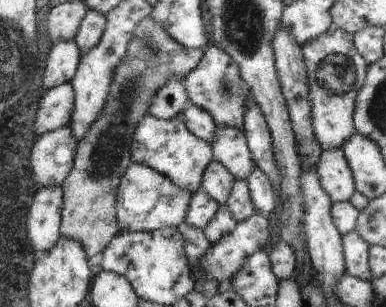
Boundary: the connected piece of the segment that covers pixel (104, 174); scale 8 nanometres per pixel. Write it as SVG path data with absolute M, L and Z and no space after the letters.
M149 16L135 26L133 37L127 44L127 53L114 69L99 117L76 143L71 169L60 185L62 206L59 235L75 240L82 247L87 260L101 253L109 240L119 233L114 201L120 177L131 162L129 148L137 120L147 114L146 105L151 96L169 78L183 80L187 72L195 69L202 50L179 46Z

